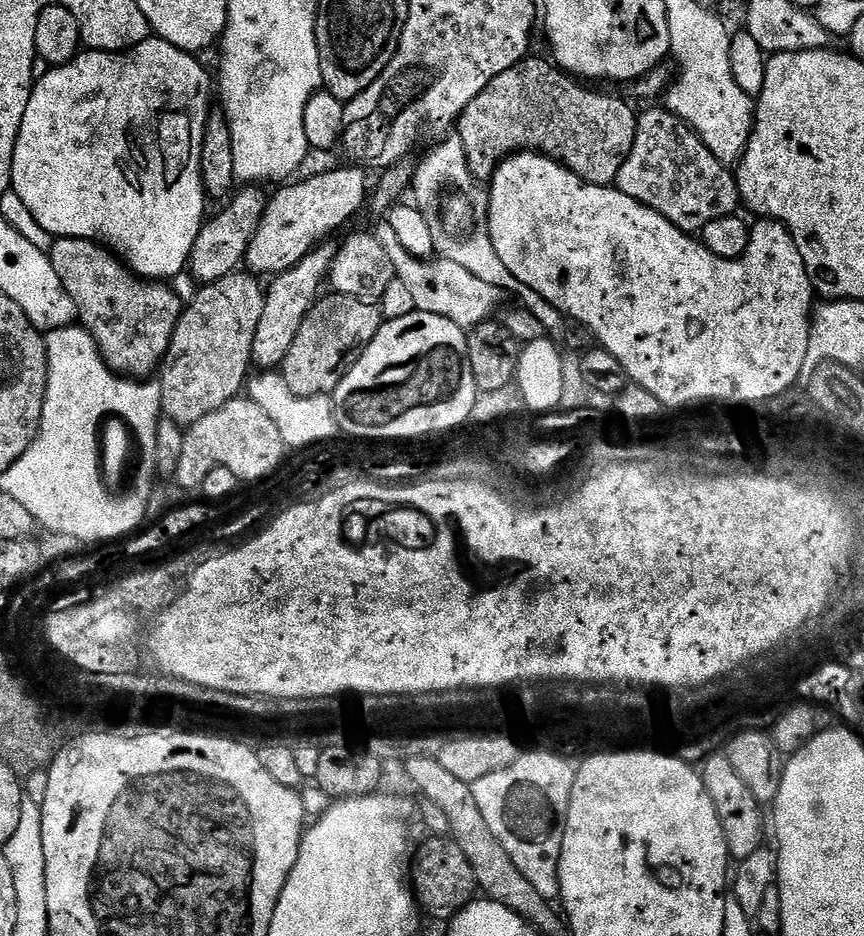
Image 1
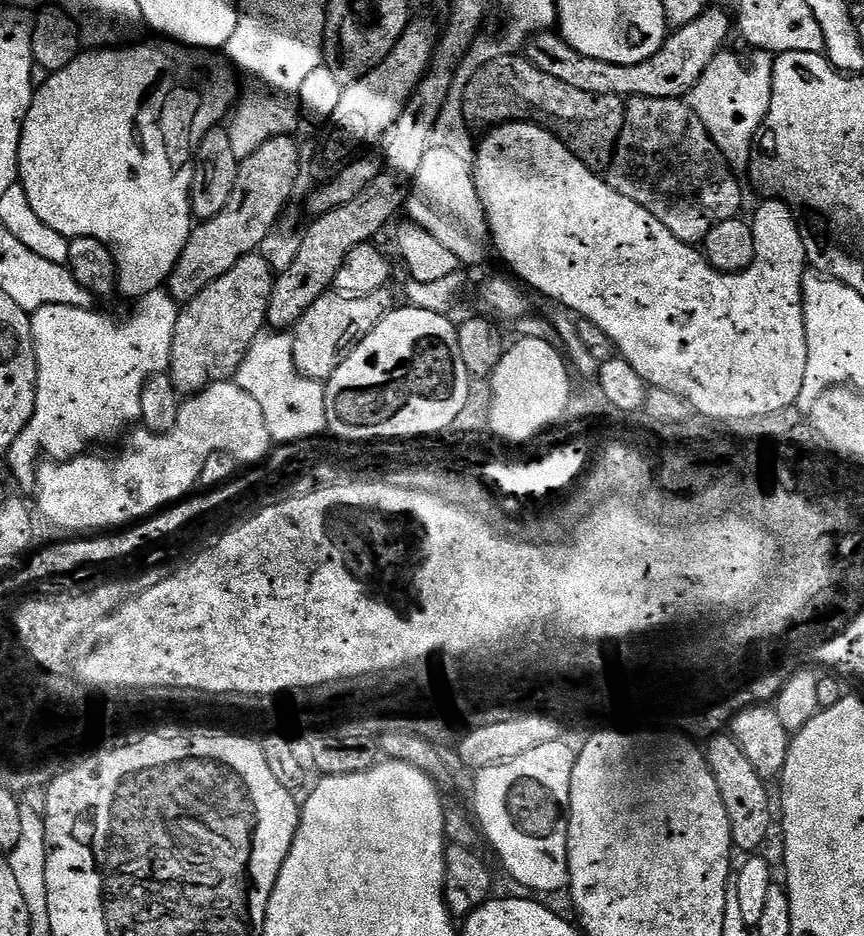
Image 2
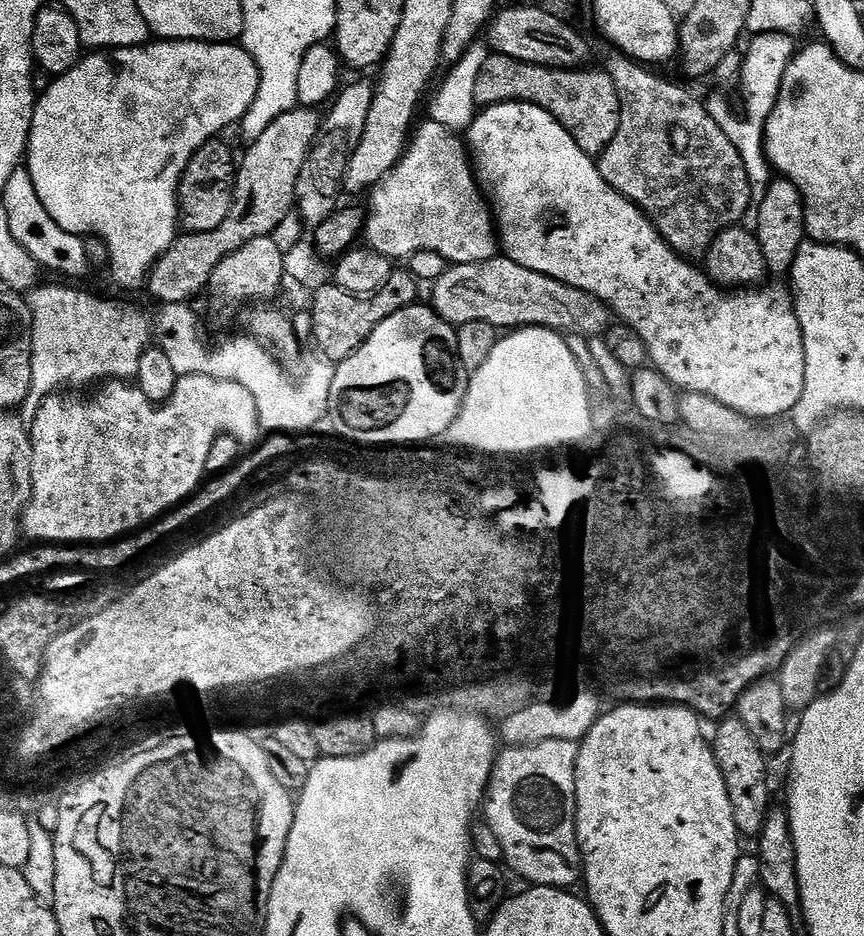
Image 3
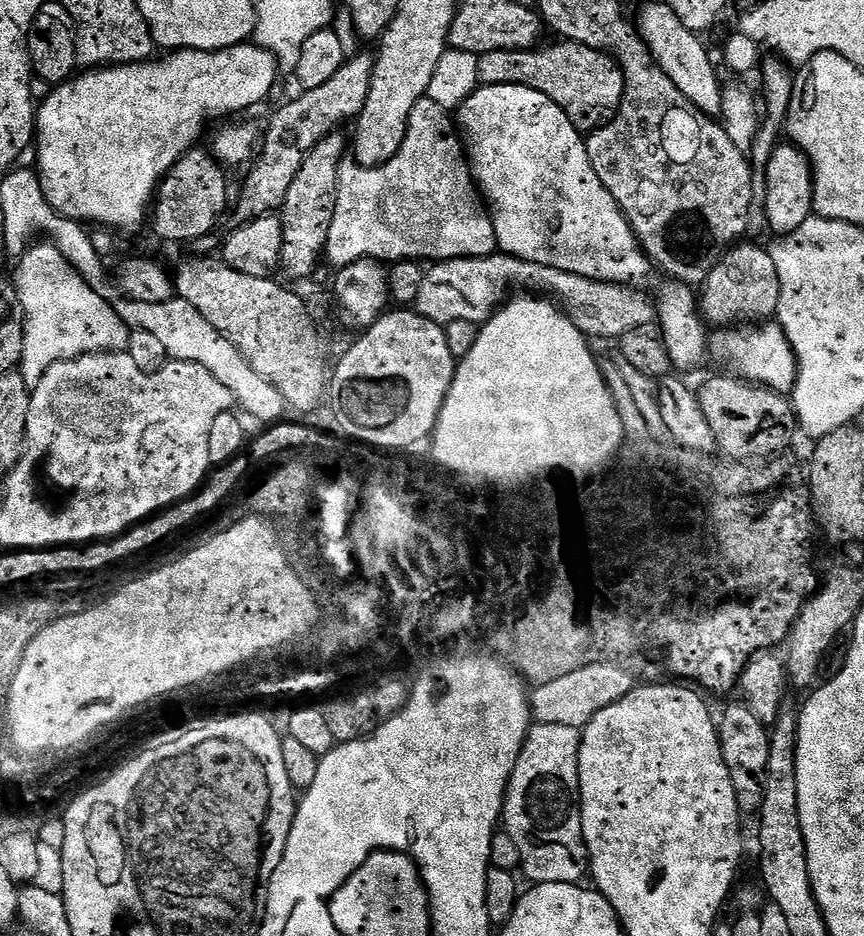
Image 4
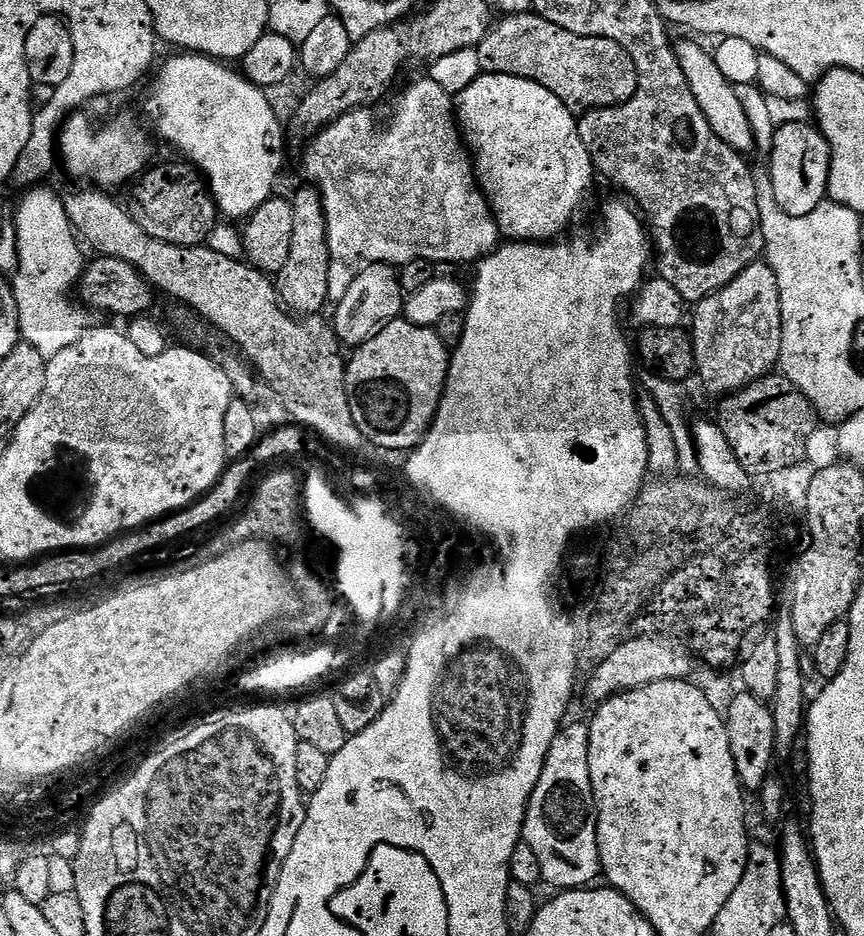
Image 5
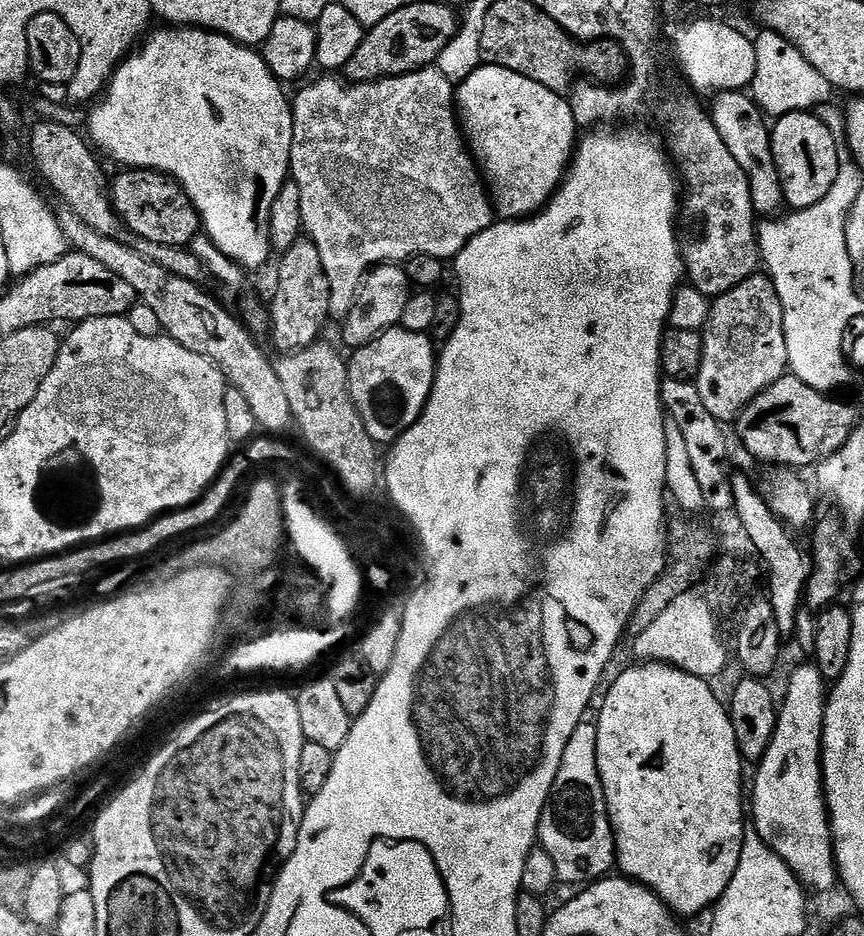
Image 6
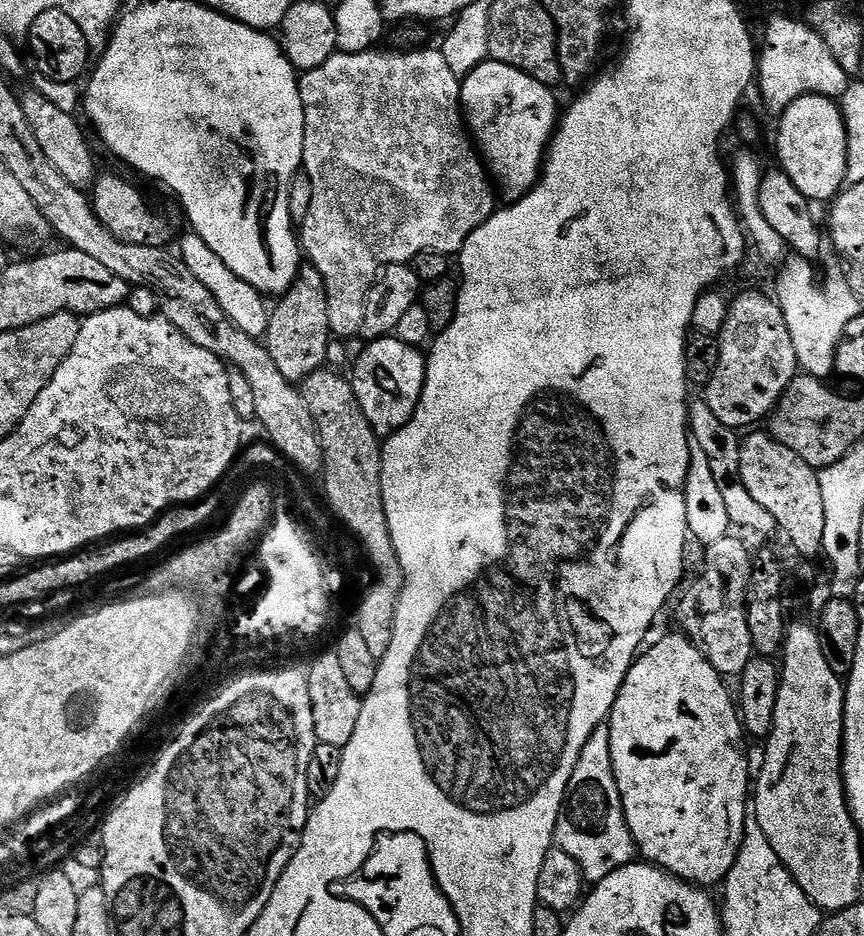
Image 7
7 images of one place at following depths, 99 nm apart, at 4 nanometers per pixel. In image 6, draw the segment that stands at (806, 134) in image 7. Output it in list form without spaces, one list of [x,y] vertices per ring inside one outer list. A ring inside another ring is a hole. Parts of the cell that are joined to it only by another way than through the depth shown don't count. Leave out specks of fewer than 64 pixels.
[[[812,110],[791,112],[779,117],[771,125],[772,153],[784,191],[784,202],[789,209],[803,210],[826,197],[838,175],[838,146],[834,134]]]

